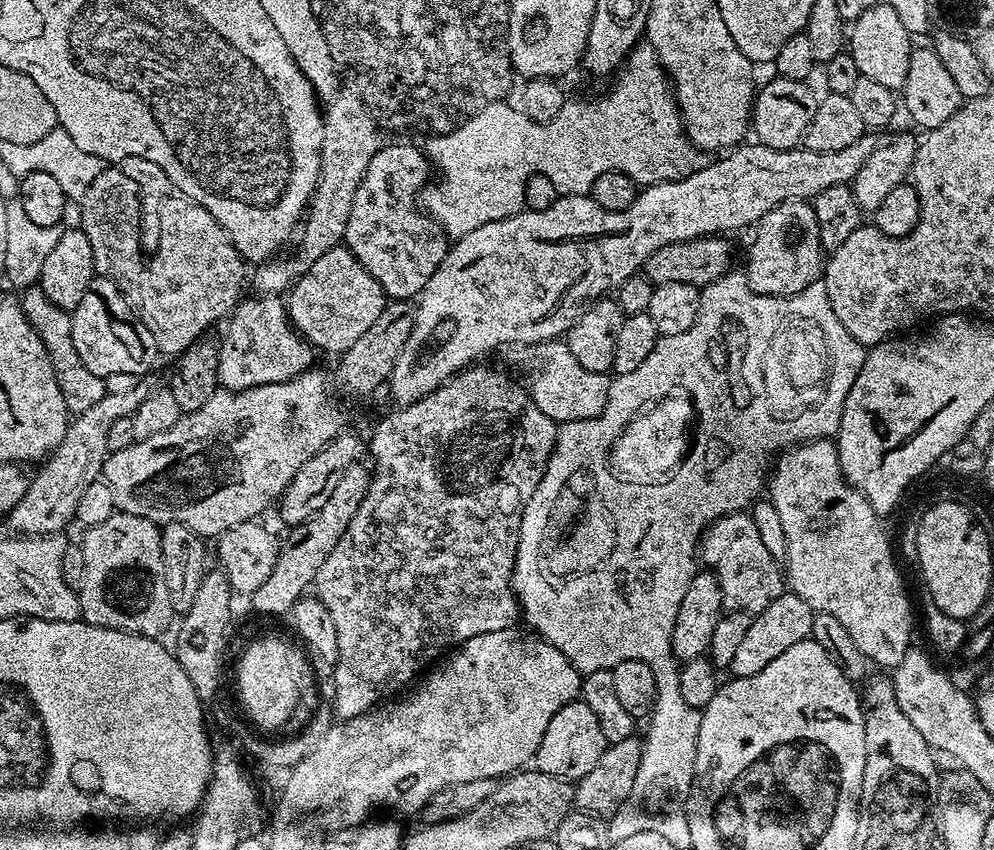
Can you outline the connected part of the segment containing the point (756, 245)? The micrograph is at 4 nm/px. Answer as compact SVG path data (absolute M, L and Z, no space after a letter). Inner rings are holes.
M807 199L787 200L754 225L756 237L748 248L746 275L750 290L763 296L797 296L821 279L826 253L818 234L818 218Z

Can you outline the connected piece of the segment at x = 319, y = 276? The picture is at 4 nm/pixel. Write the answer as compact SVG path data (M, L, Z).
M337 246L326 250L300 280L291 285L286 296L288 319L292 327L312 345L313 349L339 354L350 350L370 325L382 314L386 297L382 286L354 258L354 254L346 246Z

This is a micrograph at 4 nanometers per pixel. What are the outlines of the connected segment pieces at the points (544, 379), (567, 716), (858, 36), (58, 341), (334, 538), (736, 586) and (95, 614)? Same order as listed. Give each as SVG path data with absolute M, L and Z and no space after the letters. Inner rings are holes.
M563 339L548 340L535 345L525 358L524 364L532 371L530 383L530 399L546 418L555 420L563 426L570 422L589 420L600 416L608 401L612 380L607 372L585 370L578 366L574 354L570 354L567 343Z
M582 698L571 700L554 718L550 718L550 726L546 726L546 734L542 734L542 742L538 742L538 750L534 757L534 768L537 772L545 772L563 780L578 781L594 766L598 766L598 758L609 747L606 734L602 734L602 726L598 722L598 714L590 710L590 706Z
M891 2L870 6L866 14L851 21L850 31L846 36L847 51L852 53L861 76L893 90L903 89L906 72L910 70L910 54L913 47L913 37L908 35L906 26L902 26L902 21L899 20Z
M39 283L23 289L18 299L22 306L22 314L26 314L26 322L34 326L34 334L38 334L38 338L42 338L42 346L46 346L46 354L58 378L58 390L62 390L62 402L66 402L69 413L79 414L90 410L90 406L102 402L106 394L104 377L93 374L86 366L86 362L78 358L78 350L74 346L74 334L72 333L72 314L62 310L62 306L54 306L54 302L46 298L46 290L42 290Z
M360 462L352 464L339 480L339 485L331 492L330 498L319 507L318 512L295 525L285 540L283 537L280 553L274 562L274 570L270 570L270 578L266 578L266 582L262 582L262 586L258 586L258 590L254 590L250 597L254 611L261 612L264 616L287 617L301 596L309 591L318 570L322 570L322 562L330 558L334 546L338 546L342 534L346 534L350 518L358 514L358 506L362 506L366 498L372 473L362 465Z
M747 511L715 520L698 545L698 556L716 573L724 591L724 606L728 612L761 612L786 591L785 573L770 550L766 550L766 542L762 542L758 526L754 526Z
M117 510L110 518L106 518L106 522L98 522L98 526L83 533L84 540L79 541L79 546L82 558L86 561L86 582L82 582L78 595L80 615L85 624L153 638L167 630L168 623L174 619L174 613L170 606L170 590L166 590L166 566L162 558L160 529L161 525L150 518Z

